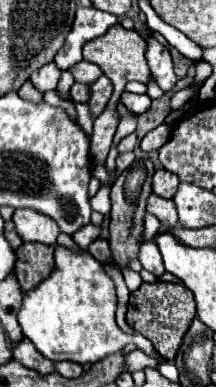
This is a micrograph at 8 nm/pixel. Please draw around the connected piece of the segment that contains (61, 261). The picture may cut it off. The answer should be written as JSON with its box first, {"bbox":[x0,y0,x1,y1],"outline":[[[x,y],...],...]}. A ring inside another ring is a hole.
{"bbox":[18,247,166,365],"outline":[[[56,247],[56,269],[38,287],[28,291],[18,311],[18,323],[26,339],[30,339],[46,359],[50,361],[74,361],[80,365],[98,363],[104,357],[122,351],[128,343],[136,343],[147,355],[166,361],[142,335],[126,335],[116,325],[116,289],[102,265],[96,265],[88,251],[74,253],[64,247]]]}

